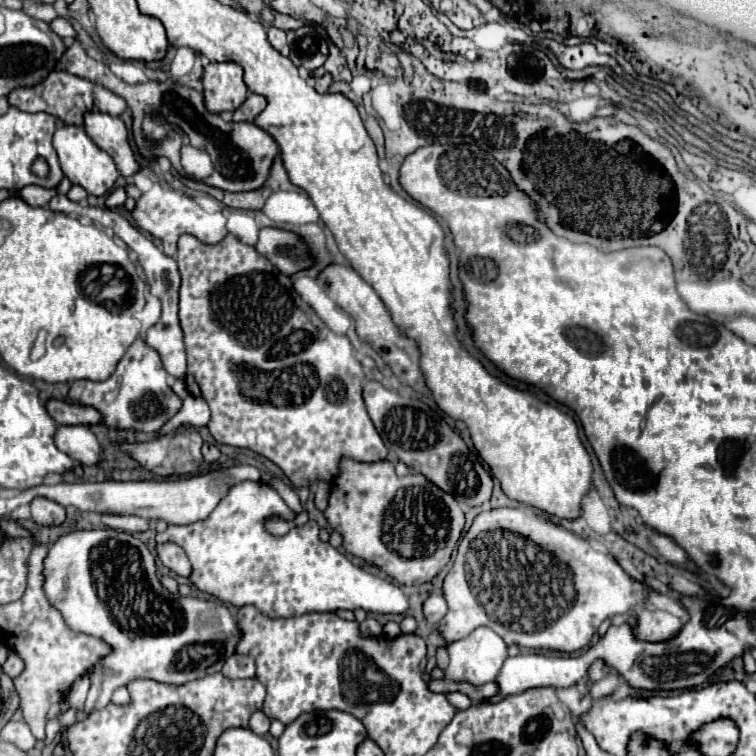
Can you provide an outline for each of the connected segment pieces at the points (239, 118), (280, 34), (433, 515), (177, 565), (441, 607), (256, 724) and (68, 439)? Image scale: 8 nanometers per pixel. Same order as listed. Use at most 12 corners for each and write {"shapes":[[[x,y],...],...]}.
{"shapes":[[[261,94],[235,110],[235,122],[253,122],[267,106]],[[271,26],[271,46],[283,56],[289,56],[285,30]],[[339,460],[329,526],[399,584],[433,580],[457,500],[389,460]],[[157,544],[157,558],[169,570],[187,578],[191,572],[177,544]],[[443,594],[423,602],[427,622],[437,624],[447,612]],[[255,712],[249,728],[259,736],[269,732],[271,720],[263,712]],[[59,426],[55,446],[83,466],[103,448],[89,426]]]}

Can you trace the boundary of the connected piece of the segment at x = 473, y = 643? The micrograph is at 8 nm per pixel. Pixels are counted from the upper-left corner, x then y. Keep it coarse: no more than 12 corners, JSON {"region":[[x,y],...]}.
{"region":[[479,626],[461,638],[449,680],[485,684],[507,660],[499,634]]}

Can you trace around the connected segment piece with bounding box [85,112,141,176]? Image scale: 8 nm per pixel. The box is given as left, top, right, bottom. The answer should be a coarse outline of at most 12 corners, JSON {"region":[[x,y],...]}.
{"region":[[85,116],[91,140],[115,160],[119,174],[141,170],[121,118]]}

